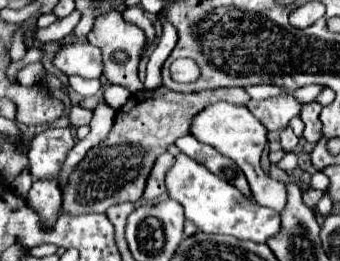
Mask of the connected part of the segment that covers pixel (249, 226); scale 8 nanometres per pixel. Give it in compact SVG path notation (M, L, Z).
M175 155L175 163L165 175L165 187L169 197L183 205L185 217L205 233L225 233L243 241L265 243L279 229L279 213L275 209L261 207L253 199L243 197L233 185L215 177L209 169L187 155Z

